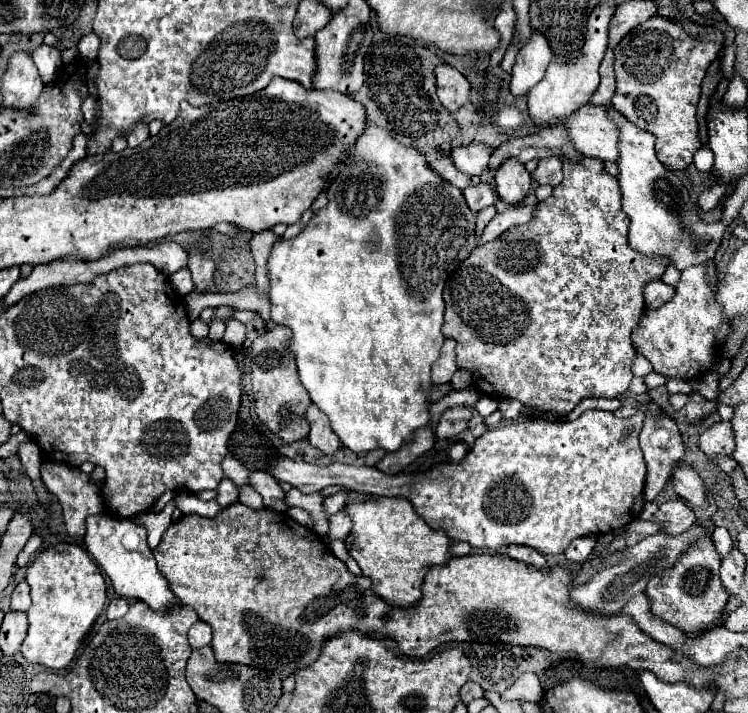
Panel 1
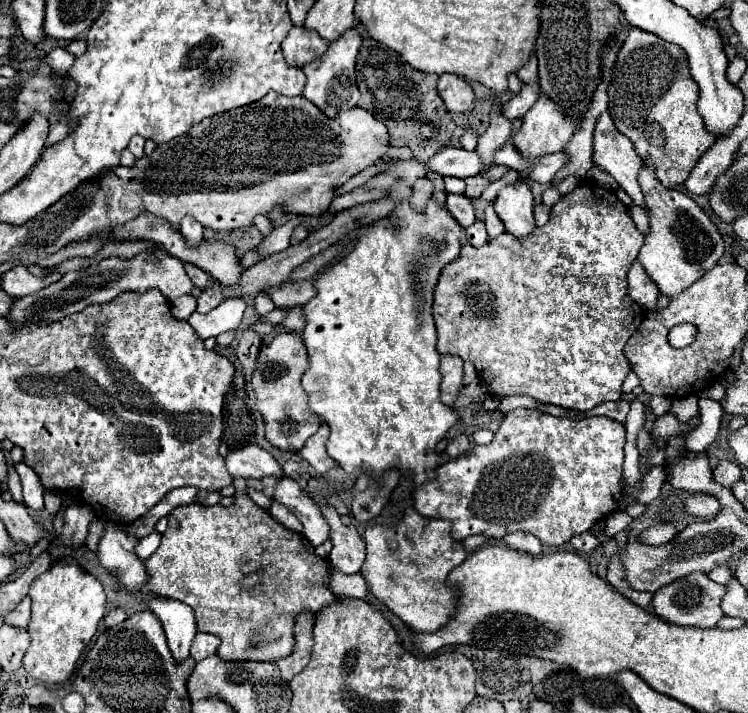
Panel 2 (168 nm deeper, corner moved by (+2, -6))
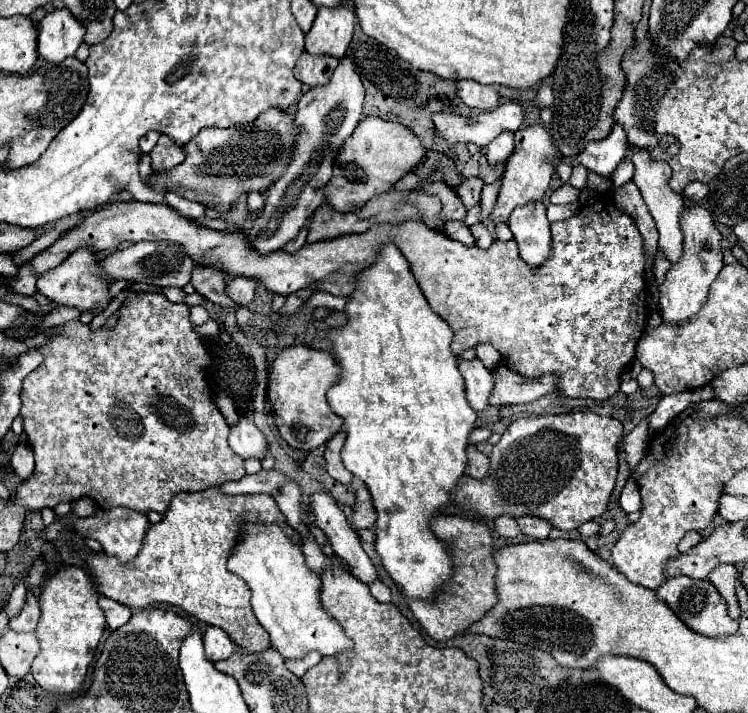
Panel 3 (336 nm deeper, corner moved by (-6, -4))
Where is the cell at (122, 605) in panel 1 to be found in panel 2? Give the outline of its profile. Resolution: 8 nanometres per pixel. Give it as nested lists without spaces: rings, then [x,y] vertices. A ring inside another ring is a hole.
[[[116,607],[116,609],[112,609],[112,611],[106,613],[106,617],[104,617],[104,625],[106,625],[106,627],[114,627],[114,625],[122,623],[124,619],[126,619],[126,611],[124,611],[122,607]]]

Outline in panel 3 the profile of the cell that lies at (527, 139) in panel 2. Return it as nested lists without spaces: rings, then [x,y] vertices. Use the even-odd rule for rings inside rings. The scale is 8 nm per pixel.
[[[532,125],[532,127],[516,131],[516,153],[510,155],[510,159],[506,163],[506,169],[504,169],[504,175],[502,175],[502,185],[500,185],[494,209],[490,213],[490,221],[494,225],[506,223],[514,207],[528,205],[532,201],[542,199],[544,191],[548,189],[550,177],[554,173],[554,165],[550,163],[550,159],[564,159],[564,157],[558,151],[558,147],[554,145],[554,139],[550,137],[546,127]]]

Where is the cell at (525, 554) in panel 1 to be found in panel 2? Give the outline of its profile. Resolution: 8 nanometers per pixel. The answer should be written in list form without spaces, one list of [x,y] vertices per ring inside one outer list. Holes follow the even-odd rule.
[[[516,531],[516,533],[506,535],[504,541],[506,541],[506,545],[508,545],[510,549],[524,551],[524,553],[528,553],[528,555],[532,555],[532,557],[538,557],[538,555],[542,553],[542,545],[540,545],[540,541],[538,541],[534,535],[530,535],[530,533]]]

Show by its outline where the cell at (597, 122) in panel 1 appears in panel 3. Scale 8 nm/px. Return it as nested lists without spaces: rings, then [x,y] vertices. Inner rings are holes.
[[[626,149],[626,157],[634,163],[634,183],[638,183],[638,189],[656,221],[656,227],[658,227],[658,233],[660,233],[660,239],[658,239],[658,249],[664,253],[664,257],[670,261],[670,265],[674,265],[676,261],[680,261],[682,257],[682,243],[684,243],[684,235],[682,235],[682,229],[680,229],[680,215],[682,215],[682,209],[684,209],[684,197],[680,193],[674,193],[668,185],[670,181],[670,167],[664,163],[664,161],[652,161],[648,157],[648,153],[644,151],[634,151],[634,149]]]

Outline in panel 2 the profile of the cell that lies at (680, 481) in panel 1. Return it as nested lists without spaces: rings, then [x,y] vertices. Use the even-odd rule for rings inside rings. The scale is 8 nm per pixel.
[[[688,493],[684,499],[684,511],[692,517],[714,517],[720,511],[720,503],[706,493]]]

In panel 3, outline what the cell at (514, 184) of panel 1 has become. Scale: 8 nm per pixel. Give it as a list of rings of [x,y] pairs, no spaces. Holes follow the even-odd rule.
[[[542,201],[516,207],[508,219],[508,227],[518,243],[520,257],[534,269],[542,265],[552,253],[550,221],[546,219],[546,207]]]

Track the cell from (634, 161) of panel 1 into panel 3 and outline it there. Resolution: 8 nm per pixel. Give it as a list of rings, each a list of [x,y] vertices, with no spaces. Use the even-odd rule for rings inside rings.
[[[688,207],[682,213],[682,231],[684,231],[684,255],[682,259],[670,267],[666,273],[666,281],[660,287],[660,315],[662,321],[668,325],[680,325],[686,323],[692,315],[696,315],[702,305],[708,299],[708,291],[720,269],[722,263],[722,251],[720,251],[720,239],[722,235],[714,227],[714,221],[710,213],[704,207]]]

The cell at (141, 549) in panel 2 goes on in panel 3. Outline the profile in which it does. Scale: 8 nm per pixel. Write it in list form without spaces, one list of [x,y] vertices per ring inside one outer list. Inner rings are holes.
[[[76,565],[62,567],[60,573],[54,575],[52,579],[48,579],[48,583],[42,587],[40,607],[42,607],[42,615],[40,615],[40,621],[36,627],[36,637],[40,641],[40,653],[36,655],[36,659],[32,663],[32,677],[48,693],[76,693],[84,683],[90,661],[96,655],[98,643],[106,629],[104,613],[98,607],[98,591],[82,567],[76,567]]]

